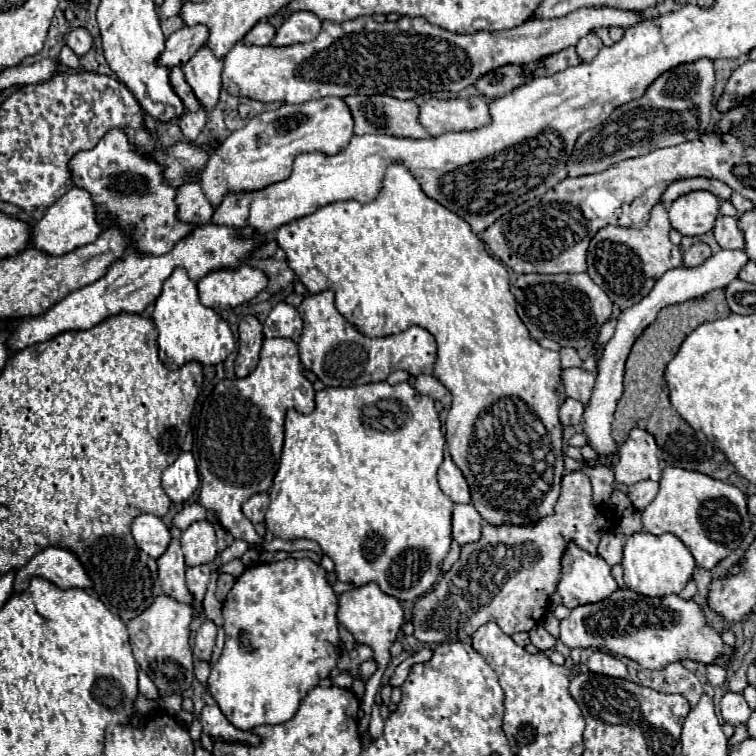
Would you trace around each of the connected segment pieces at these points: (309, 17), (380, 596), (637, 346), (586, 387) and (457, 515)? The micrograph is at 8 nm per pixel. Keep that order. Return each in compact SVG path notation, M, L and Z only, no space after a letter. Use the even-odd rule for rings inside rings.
M294 12L276 32L276 38L272 40L274 46L292 46L300 42L310 42L320 34L320 18L312 12Z
M364 584L364 586L358 586L358 588L352 588L344 594L338 596L338 622L354 636L354 640L358 644L366 644L374 650L374 660L378 664L378 670L376 674L366 682L365 693L361 699L361 709L364 711L365 716L359 720L358 730L362 734L367 731L372 712L372 706L375 703L376 692L380 688L380 680L382 680L382 674L390 662L390 646L392 642L396 640L398 632L400 632L400 626L404 622L404 612L402 612L402 606L396 598L384 594L376 584Z
M712 290L702 298L694 298L682 304L666 306L660 310L658 318L640 334L640 338L634 342L632 352L626 360L626 378L624 378L624 394L618 400L618 408L614 412L614 422L612 422L612 438L620 446L632 428L644 428L648 430L654 438L660 450L664 452L662 460L668 464L676 462L694 462L694 460L708 460L712 458L712 444L692 430L692 426L676 414L676 410L670 406L668 400L668 388L664 382L664 368L676 354L678 346L682 340L696 330L700 324L716 318L726 318L730 314L730 308L724 298L724 290Z
M564 368L562 370L562 384L566 390L566 396L580 400L582 404L588 404L592 388L594 388L594 374L586 372L582 368Z
M456 504L452 512L452 538L460 546L480 540L482 518L472 504Z

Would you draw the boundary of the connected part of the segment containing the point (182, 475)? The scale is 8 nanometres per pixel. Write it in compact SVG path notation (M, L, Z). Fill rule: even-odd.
M182 452L178 460L172 466L168 466L162 474L162 488L174 504L186 502L194 494L198 484L200 478L194 456L190 452Z

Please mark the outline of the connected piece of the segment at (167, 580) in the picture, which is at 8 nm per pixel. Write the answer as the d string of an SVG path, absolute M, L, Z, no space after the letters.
M174 538L170 542L168 550L158 558L158 580L160 580L166 596L192 606L194 617L205 617L202 604L194 606L194 598L184 584L184 556L182 556L182 548L180 548L178 538Z

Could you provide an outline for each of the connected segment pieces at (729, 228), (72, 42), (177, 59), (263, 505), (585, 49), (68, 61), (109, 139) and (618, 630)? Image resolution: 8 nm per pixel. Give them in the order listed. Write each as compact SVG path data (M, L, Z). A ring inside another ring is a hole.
M718 216L714 224L714 238L722 248L744 248L744 232L738 226L738 216Z
M74 28L74 30L68 34L66 44L68 44L78 56L82 56L82 54L86 54L86 52L90 50L90 46L92 46L92 36L90 36L88 30L84 30L84 28Z
M204 24L184 26L166 40L166 50L162 52L158 62L168 68L184 66L192 58L192 54L206 44L206 40L208 40L208 28Z
M264 492L264 494L254 494L248 502L244 502L242 512L252 524L258 524L258 522L264 522L266 508L268 508L268 494Z
M592 32L592 34L586 34L578 44L576 44L576 52L578 52L578 58L582 62L592 62L594 56L600 52L602 48L602 40Z
M64 46L62 48L62 52L60 52L60 62L64 64L64 66L68 66L68 68L72 68L72 70L76 70L78 66L80 66L80 60L78 60L78 56L68 48L68 46Z
M110 130L92 150L78 152L70 162L70 170L74 184L92 194L98 218L110 216L112 226L126 230L132 236L132 246L144 254L166 254L180 238L196 228L176 218L176 190L164 182L164 168L150 160L148 154L138 154L122 130ZM92 166L96 166L96 178L90 174Z
M618 588L602 602L576 606L572 614L560 622L560 640L568 648L608 648L648 670L660 670L668 666L668 662L682 660L708 666L714 664L718 656L732 658L736 652L734 646L724 644L722 636L706 624L704 610L694 600L684 600L678 594L648 598L628 588Z

